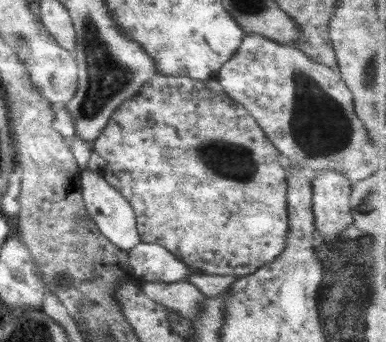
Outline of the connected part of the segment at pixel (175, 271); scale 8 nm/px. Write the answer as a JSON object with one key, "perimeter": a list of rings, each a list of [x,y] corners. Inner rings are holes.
{"perimeter":[[[142,243],[128,251],[128,264],[134,279],[141,282],[174,283],[188,279],[190,269],[173,253],[156,243]]]}

